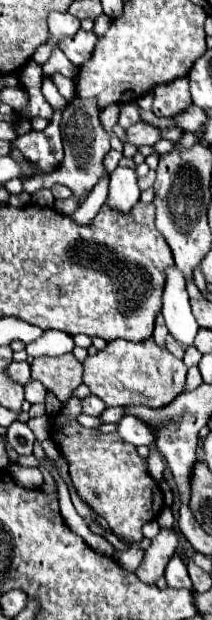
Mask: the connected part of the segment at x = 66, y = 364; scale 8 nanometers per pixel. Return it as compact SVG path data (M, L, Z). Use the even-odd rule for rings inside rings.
M72 353L60 357L36 357L32 363L32 377L66 405L70 393L82 383L82 363Z

